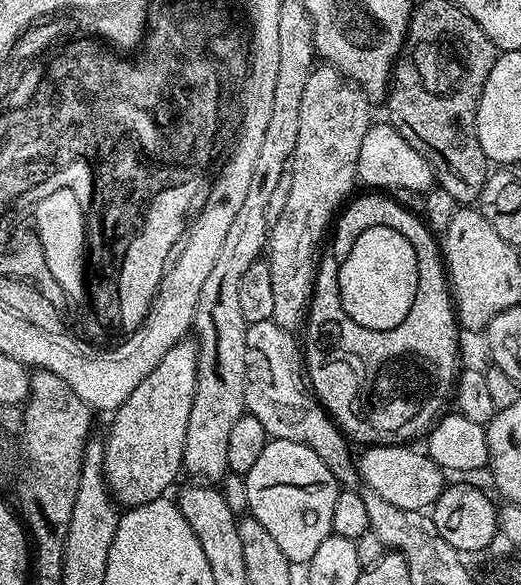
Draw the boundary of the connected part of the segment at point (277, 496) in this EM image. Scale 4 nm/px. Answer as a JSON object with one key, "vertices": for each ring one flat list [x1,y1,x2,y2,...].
{"vertices":[[269,439,255,465,244,476,247,487,248,514,263,524,272,539,283,549,289,562,307,565,319,545,333,534,333,516,339,484,323,465,323,457,306,443]]}

